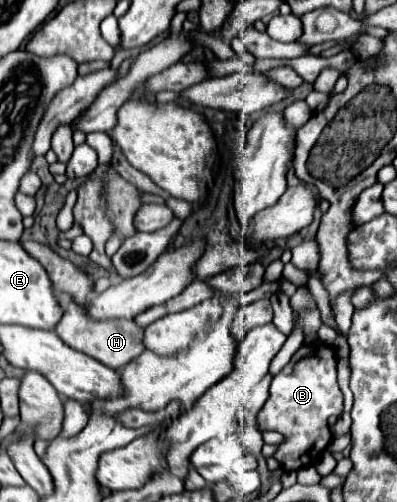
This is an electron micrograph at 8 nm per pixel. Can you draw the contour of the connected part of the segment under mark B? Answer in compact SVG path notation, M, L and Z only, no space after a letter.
M315 341L301 345L293 359L283 367L279 375L273 377L269 387L269 399L259 411L257 423L259 429L271 429L283 435L283 441L277 445L273 459L285 469L295 471L307 465L313 465L315 459L331 443L331 431L327 419L339 415L343 409L343 393L337 385L337 355L335 349Z

